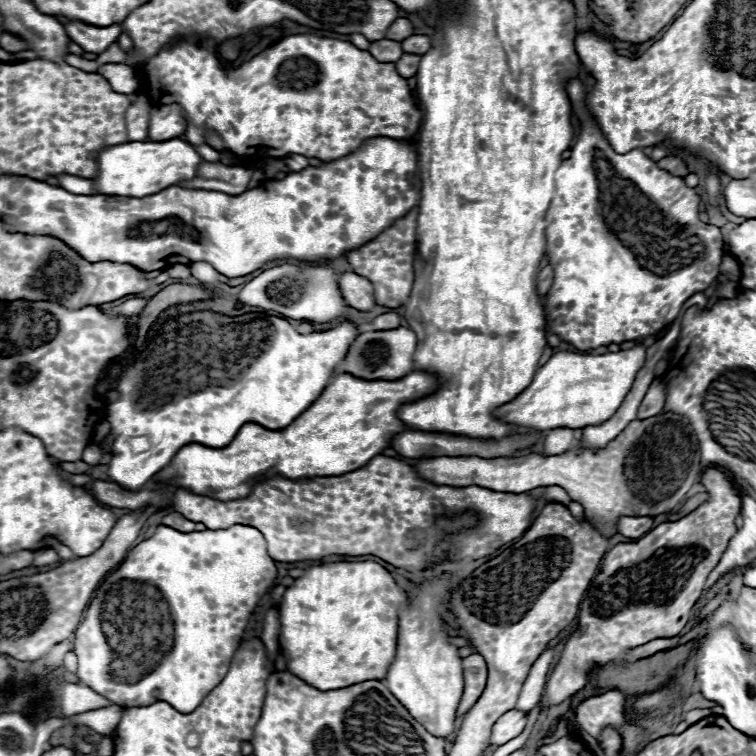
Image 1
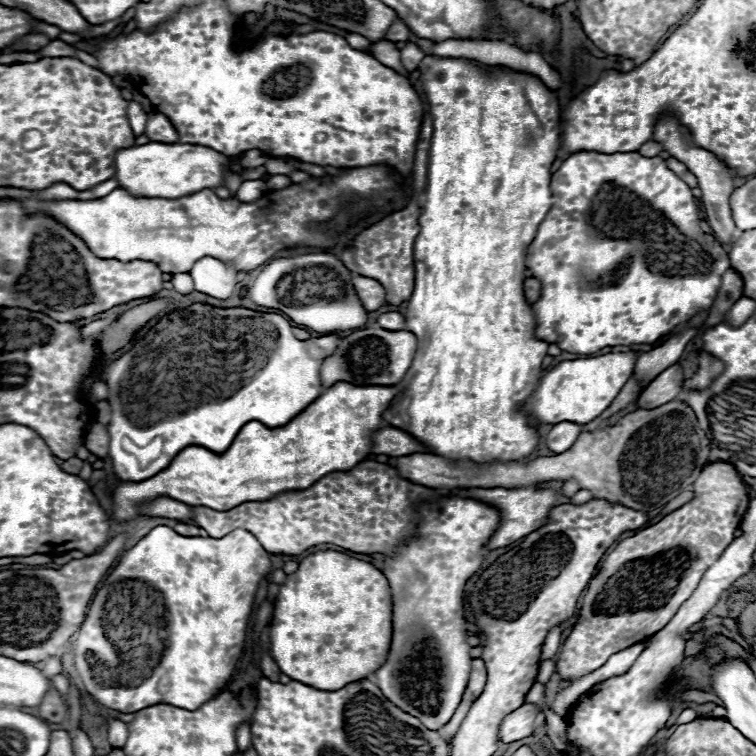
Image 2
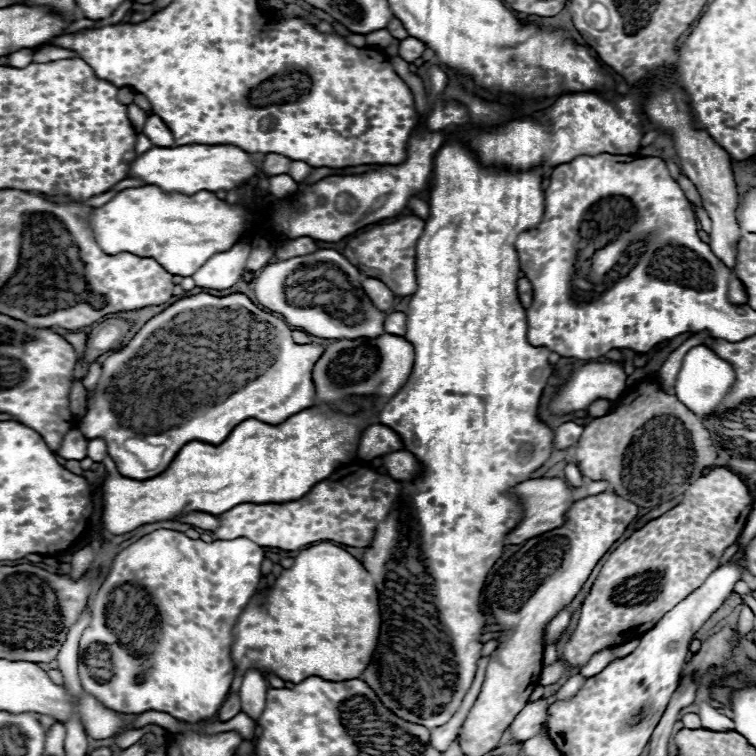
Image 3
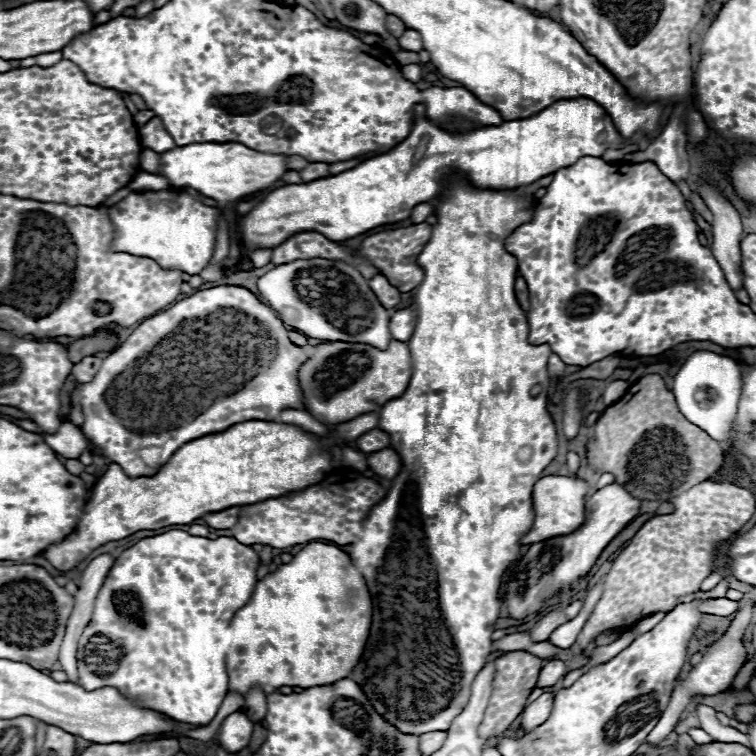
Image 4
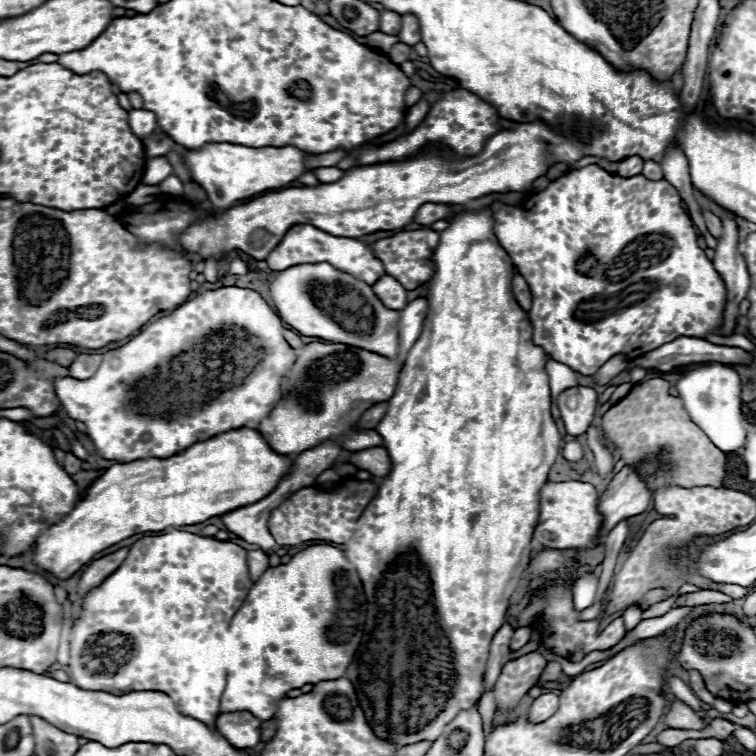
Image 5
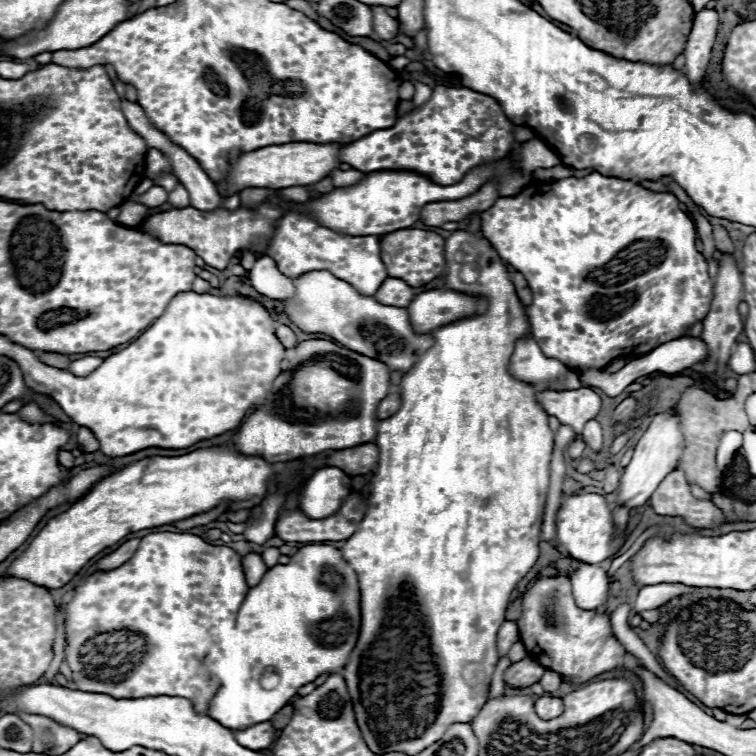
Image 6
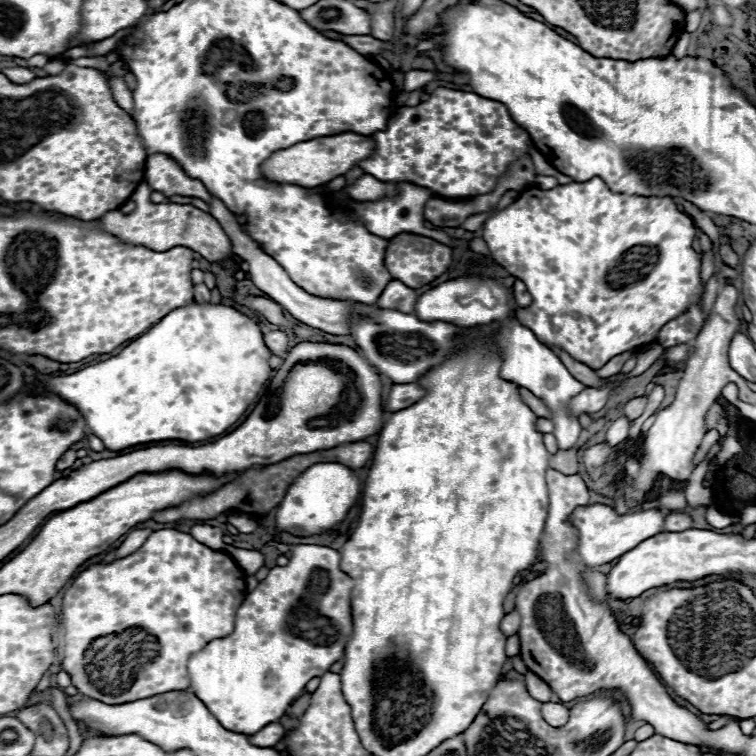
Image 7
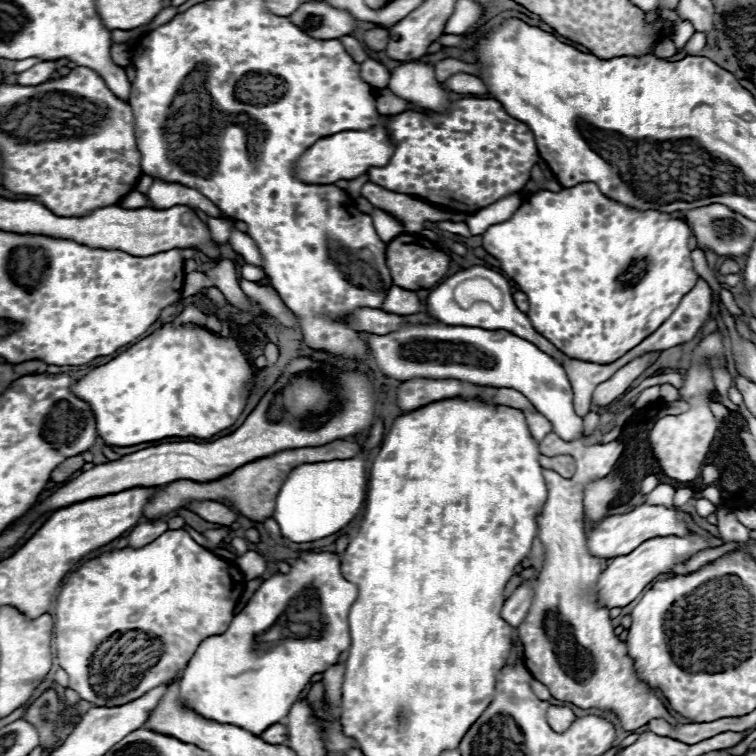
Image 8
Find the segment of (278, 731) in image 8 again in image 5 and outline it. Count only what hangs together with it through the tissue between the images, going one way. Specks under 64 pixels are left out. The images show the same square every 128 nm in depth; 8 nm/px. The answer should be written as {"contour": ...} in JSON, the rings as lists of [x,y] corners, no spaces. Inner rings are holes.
{"contour":[[[222,712],[216,728],[236,748],[252,748],[260,742],[260,720],[250,712]]]}

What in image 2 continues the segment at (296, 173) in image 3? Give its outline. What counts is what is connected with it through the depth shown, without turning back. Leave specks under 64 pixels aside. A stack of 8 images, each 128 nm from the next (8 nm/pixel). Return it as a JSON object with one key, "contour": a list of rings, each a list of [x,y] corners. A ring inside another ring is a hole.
{"contour":[[[268,158],[264,166],[268,174],[290,174],[292,170],[298,170],[298,162],[288,158]]]}

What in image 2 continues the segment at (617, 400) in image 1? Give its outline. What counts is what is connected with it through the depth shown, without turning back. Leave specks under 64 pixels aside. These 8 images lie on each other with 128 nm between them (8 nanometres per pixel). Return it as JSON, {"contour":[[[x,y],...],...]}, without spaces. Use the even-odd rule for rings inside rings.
{"contour":[[[618,352],[604,354],[598,358],[558,362],[542,376],[532,396],[520,408],[528,416],[532,414],[540,424],[558,424],[562,420],[570,420],[574,424],[588,424],[614,402],[622,386],[632,376],[636,358],[638,358],[636,352]]]}

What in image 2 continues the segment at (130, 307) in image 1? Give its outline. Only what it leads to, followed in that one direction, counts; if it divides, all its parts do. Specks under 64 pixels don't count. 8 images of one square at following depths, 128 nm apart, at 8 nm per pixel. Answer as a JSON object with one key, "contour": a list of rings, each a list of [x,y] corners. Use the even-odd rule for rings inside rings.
{"contour":[[[112,314],[112,316],[108,316],[108,318],[102,318],[102,320],[94,320],[94,322],[90,322],[90,324],[86,324],[84,326],[84,330],[82,330],[82,336],[92,336],[92,334],[100,334],[100,332],[104,332],[116,318],[118,318],[120,314]]]}

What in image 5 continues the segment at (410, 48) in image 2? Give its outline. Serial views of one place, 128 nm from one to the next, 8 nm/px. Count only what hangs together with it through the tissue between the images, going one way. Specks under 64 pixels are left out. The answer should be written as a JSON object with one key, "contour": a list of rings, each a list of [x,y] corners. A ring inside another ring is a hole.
{"contour":[[[410,14],[402,16],[402,30],[398,34],[400,42],[408,44],[408,46],[416,46],[420,42],[420,28],[418,28],[418,20]]]}

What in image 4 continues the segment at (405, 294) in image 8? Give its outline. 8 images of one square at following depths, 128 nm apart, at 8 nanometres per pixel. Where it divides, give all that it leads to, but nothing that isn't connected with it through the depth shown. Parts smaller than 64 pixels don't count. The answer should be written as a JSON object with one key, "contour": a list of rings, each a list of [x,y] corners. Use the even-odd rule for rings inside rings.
{"contour":[[[374,276],[370,280],[370,288],[384,308],[394,308],[400,302],[400,292],[384,276]]]}

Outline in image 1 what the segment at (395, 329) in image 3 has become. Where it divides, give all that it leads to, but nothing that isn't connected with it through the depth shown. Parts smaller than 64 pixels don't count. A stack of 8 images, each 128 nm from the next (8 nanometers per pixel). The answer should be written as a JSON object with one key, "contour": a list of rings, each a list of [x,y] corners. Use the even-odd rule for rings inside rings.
{"contour":[[[380,314],[372,320],[372,330],[394,330],[400,326],[400,318],[396,314]]]}

